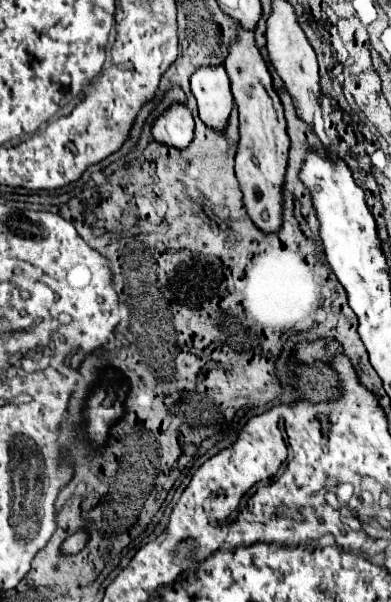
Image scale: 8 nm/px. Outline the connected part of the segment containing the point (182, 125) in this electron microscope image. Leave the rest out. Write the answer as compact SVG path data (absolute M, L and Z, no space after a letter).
M182 104L170 106L152 126L152 136L160 144L168 144L172 148L188 148L194 138L194 118L190 110Z

